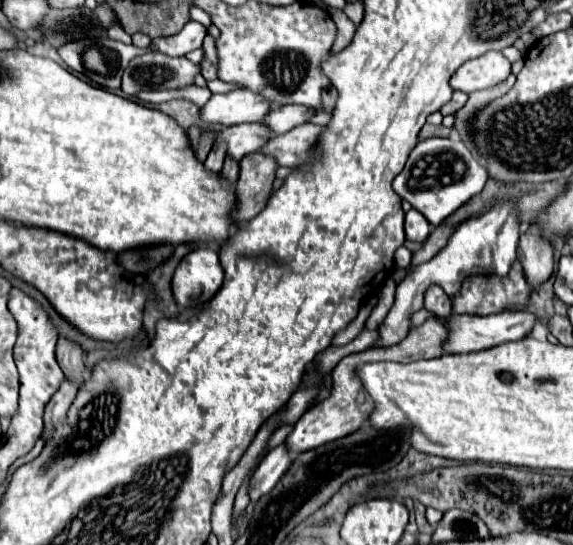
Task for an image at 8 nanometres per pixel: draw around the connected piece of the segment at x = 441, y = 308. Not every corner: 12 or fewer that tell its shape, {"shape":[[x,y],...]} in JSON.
{"shape":[[439,285],[425,293],[425,309],[445,319],[453,313],[451,297]]}

